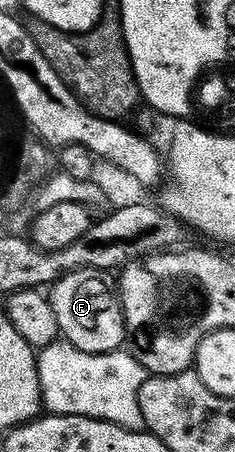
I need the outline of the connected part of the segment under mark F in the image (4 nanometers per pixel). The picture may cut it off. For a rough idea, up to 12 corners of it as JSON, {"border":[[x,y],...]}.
{"border":[[75,268],[47,293],[60,336],[90,354],[126,337],[109,273]]}

